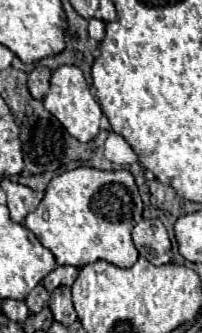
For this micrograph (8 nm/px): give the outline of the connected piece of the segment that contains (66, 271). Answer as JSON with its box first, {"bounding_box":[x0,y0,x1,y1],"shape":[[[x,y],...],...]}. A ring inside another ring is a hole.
{"bounding_box":[42,267,78,291],"shape":[[[56,267],[50,275],[44,277],[42,283],[44,283],[44,287],[46,287],[48,291],[54,291],[54,289],[60,287],[60,285],[70,287],[76,277],[78,277],[78,269],[76,269],[76,267]]]}

